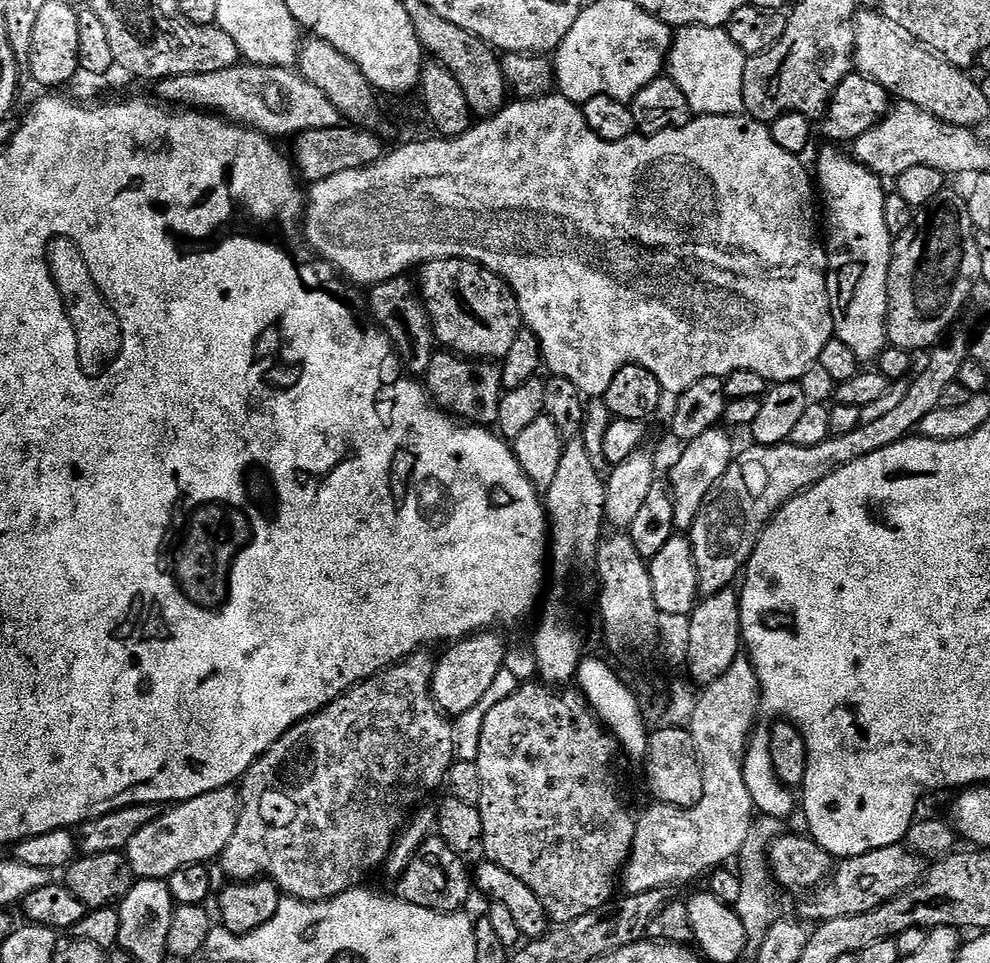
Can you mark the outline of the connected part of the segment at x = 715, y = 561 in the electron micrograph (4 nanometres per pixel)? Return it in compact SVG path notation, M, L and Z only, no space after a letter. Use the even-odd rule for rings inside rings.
M967 339L950 340L931 349L928 365L915 373L908 385L908 393L886 418L870 424L861 423L854 434L831 435L818 446L798 446L791 442L775 444L773 448L751 446L733 459L720 483L710 490L690 533L694 562L698 562L701 597L727 592L735 585L732 583L736 575L738 580L742 570L747 569L760 535L793 498L842 466L850 466L850 462L858 462L858 458L866 458L866 454L874 454L874 450L886 450L886 446L907 440L919 429L922 418L940 407L943 392L956 383L962 362L970 358Z

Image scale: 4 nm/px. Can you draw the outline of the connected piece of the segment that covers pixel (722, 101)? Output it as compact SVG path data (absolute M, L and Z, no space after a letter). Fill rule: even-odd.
M695 24L694 26L686 26L679 29L673 35L672 49L668 51L668 63L666 65L667 75L678 86L678 90L682 90L682 94L686 94L686 102L690 102L693 113L696 116L738 116L744 112L744 95L742 94L742 78L744 77L744 71L746 70L746 62L748 57L745 56L742 50L738 50L738 45L734 42L734 38L730 38L727 27L715 28L714 26L702 26L701 24Z

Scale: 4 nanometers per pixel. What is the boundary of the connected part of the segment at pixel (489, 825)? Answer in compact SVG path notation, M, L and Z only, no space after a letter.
M543 682L536 684L521 683L510 698L505 698L503 702L498 702L490 714L486 714L486 722L482 726L482 738L478 746L478 774L482 774L482 798L479 802L480 813L482 814L482 830L484 831L484 843L482 852L485 852L487 859L493 864L502 866L514 874L514 878L522 878L534 894L542 902L542 906L548 911L549 921L563 926L569 924L574 918L582 918L582 914L590 914L598 910L602 905L609 903L617 895L618 881L624 871L624 865L628 863L628 856L632 853L632 843L636 833L635 815L628 813L628 808L624 805L624 800L620 797L620 780L616 777L616 752L621 751L620 743L616 737L604 727L599 716L592 710L592 706L583 692L575 687L568 686L559 696L555 687Z

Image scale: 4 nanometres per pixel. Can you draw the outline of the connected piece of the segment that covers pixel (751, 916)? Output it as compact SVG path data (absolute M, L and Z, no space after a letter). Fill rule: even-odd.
M761 815L753 819L750 834L746 834L746 842L742 846L738 857L740 872L738 879L742 882L742 894L738 894L734 905L735 912L742 920L745 932L748 935L748 943L759 946L768 936L774 925L781 919L780 904L776 901L778 885L772 879L772 870L768 867L768 849L771 848L773 840L781 835L781 821L774 817Z

